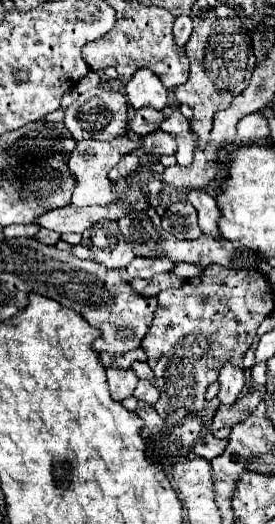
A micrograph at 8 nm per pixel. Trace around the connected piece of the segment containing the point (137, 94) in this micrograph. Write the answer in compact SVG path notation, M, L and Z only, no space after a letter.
M137 69L133 73L131 81L125 85L125 95L135 109L153 107L161 111L167 107L167 89L149 69Z

